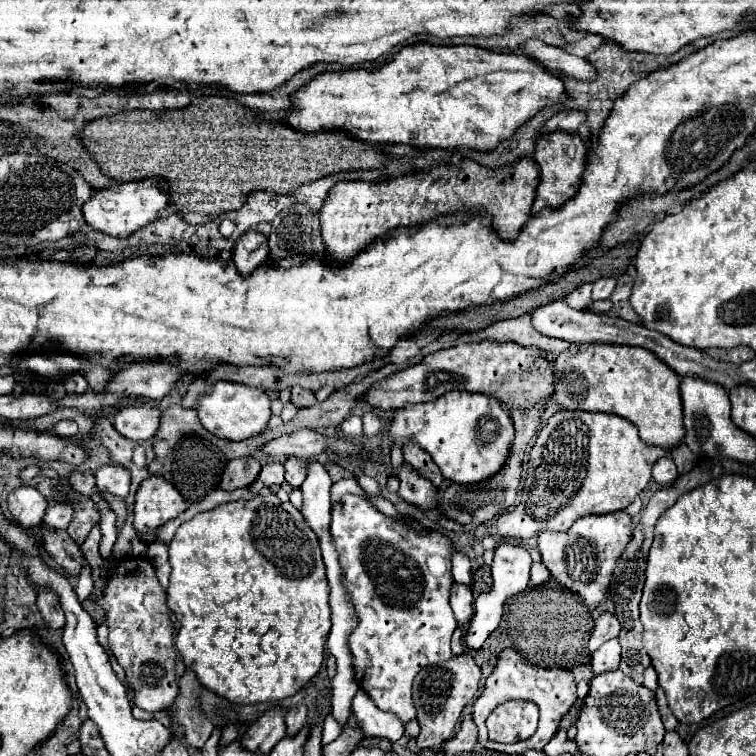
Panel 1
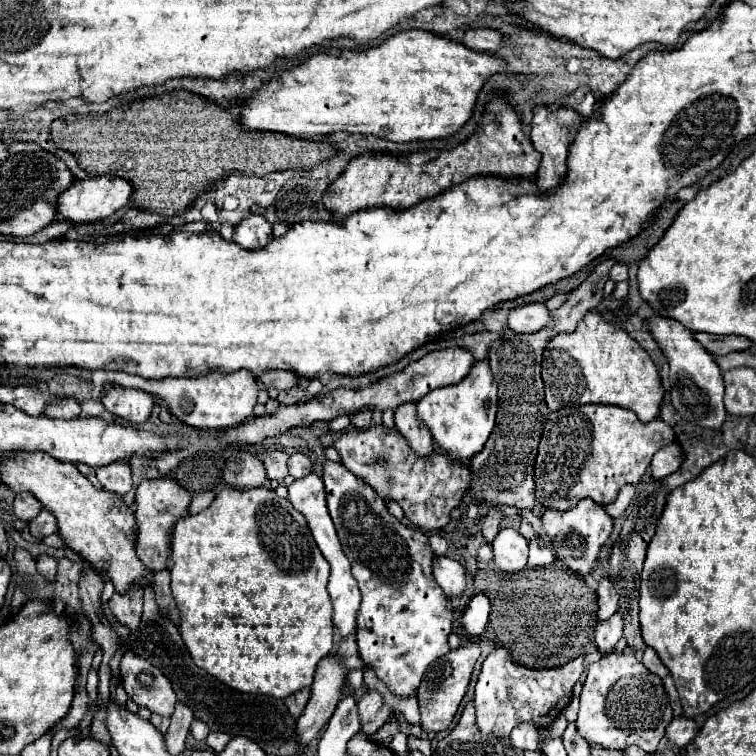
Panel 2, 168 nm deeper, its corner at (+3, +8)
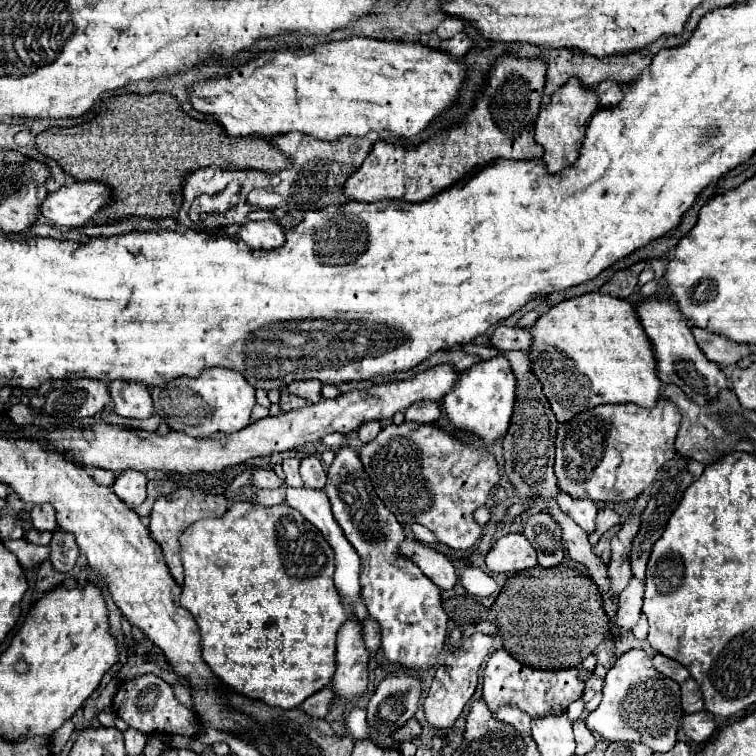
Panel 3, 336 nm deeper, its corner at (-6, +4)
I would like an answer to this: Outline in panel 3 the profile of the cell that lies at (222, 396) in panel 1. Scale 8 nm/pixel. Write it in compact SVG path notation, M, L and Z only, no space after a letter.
M211 367L203 369L199 377L177 377L163 387L151 389L155 413L173 429L191 437L209 437L217 431L235 433L247 427L251 409L255 407L255 389L243 379L241 373Z

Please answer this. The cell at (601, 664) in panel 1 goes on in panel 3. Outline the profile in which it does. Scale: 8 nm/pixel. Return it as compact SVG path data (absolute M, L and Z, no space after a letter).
M631 579L627 589L619 595L619 611L615 623L621 627L621 631L633 629L633 625L639 621L641 605L643 605L643 591L645 583L639 579Z

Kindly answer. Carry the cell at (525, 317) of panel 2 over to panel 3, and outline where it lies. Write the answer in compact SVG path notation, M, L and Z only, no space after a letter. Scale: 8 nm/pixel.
M497 327L489 337L489 345L499 351L527 351L531 345L531 333L521 327Z

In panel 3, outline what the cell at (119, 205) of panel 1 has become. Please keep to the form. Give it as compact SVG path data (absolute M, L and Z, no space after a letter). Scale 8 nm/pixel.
M73 181L49 193L39 213L57 227L83 227L101 207L109 203L111 191L95 181Z

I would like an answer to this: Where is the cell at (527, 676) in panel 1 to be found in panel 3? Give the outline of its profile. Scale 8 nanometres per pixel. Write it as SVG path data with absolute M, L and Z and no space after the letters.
M497 649L491 657L489 657L489 661L487 661L487 665L485 665L485 671L483 671L483 699L485 699L485 703L487 703L487 707L495 713L497 711L497 707L499 705L503 705L503 703L517 703L519 707L523 707L523 711L525 713L529 713L531 717L539 717L539 715L561 715L561 713L565 713L567 711L567 707L573 703L573 701L577 701L581 695L583 695L583 689L585 689L585 681L581 679L581 675L583 675L583 671L591 671L593 669L593 665L589 665L589 661L593 661L593 659L587 659L587 661L583 661L581 665L577 665L577 667L569 667L569 669L565 669L565 671L543 671L543 669L535 669L535 667L529 667L527 663L519 663L519 659L515 659L507 649Z

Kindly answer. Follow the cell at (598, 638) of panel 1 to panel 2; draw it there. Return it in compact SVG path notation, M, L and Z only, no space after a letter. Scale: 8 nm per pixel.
M602 579L598 585L598 621L610 619L618 609L618 593L614 591L608 579Z

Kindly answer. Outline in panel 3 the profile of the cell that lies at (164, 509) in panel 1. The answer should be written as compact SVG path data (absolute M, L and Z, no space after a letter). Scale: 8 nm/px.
M175 489L171 495L167 497L159 497L153 505L151 511L151 523L149 523L149 533L151 537L161 545L167 567L173 575L173 579L181 585L183 583L183 565L181 565L181 545L179 545L179 537L185 533L187 527L191 527L195 521L199 519L209 519L209 517L221 517L229 507L229 501L225 495L211 495L211 493L199 493L197 497L191 489Z

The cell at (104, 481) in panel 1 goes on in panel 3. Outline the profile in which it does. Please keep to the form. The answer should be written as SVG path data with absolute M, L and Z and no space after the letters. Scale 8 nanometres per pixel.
M123 471L117 477L117 481L113 485L113 491L129 507L135 507L135 505L141 505L147 497L145 485L147 485L147 479L141 471Z

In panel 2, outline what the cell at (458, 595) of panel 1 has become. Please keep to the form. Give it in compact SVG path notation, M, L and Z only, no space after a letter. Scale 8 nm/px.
M434 557L434 577L448 597L460 597L466 587L466 569L450 557Z

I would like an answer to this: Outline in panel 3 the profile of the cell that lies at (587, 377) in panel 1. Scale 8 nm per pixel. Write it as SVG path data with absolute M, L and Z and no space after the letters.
M601 291L585 293L573 299L565 299L543 313L531 327L533 343L529 349L531 371L539 379L543 393L559 423L569 421L573 415L605 403L635 403L641 407L653 407L659 399L661 383L655 371L655 359L651 343L639 323L633 303L611 297Z

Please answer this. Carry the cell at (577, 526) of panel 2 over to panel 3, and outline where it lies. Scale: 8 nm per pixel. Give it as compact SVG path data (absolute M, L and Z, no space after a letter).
M559 491L557 505L563 513L567 513L579 527L583 527L587 533L595 531L595 515L597 507L591 499L573 499L571 495Z

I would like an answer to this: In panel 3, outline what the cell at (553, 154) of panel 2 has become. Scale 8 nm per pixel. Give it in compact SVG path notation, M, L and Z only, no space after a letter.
M571 77L563 87L559 87L553 93L549 105L539 111L539 117L535 121L535 141L539 145L543 145L543 149L545 149L543 161L551 173L559 173L561 169L565 169L567 165L573 163L573 159L577 157L581 139L585 135L587 123L597 109L599 109L597 93L593 89L585 87L579 81L579 77Z

